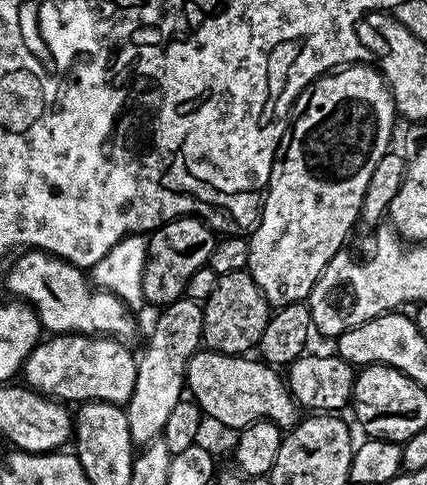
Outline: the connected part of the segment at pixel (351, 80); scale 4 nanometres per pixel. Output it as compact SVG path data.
M347 64L333 72L327 72L324 76L319 76L306 91L298 96L296 112L302 117L298 121L293 121L292 127L289 129L288 135L283 143L278 145L278 152L274 156L274 165L272 166L272 174L270 182L264 192L264 199L261 203L262 214L258 218L258 225L249 233L250 253L248 254L248 262L246 268L251 278L255 280L256 286L263 292L264 298L275 309L283 308L289 304L301 304L309 297L312 286L316 286L316 282L320 278L320 274L324 274L324 266L328 266L328 262L332 262L332 258L338 252L343 251L346 235L359 223L361 214L361 203L364 202L364 194L371 181L372 172L376 169L376 164L380 162L380 158L384 158L386 152L391 151L392 144L390 139L394 136L394 120L396 121L396 109L394 106L394 96L390 89L386 87L386 80L377 68L369 64Z

